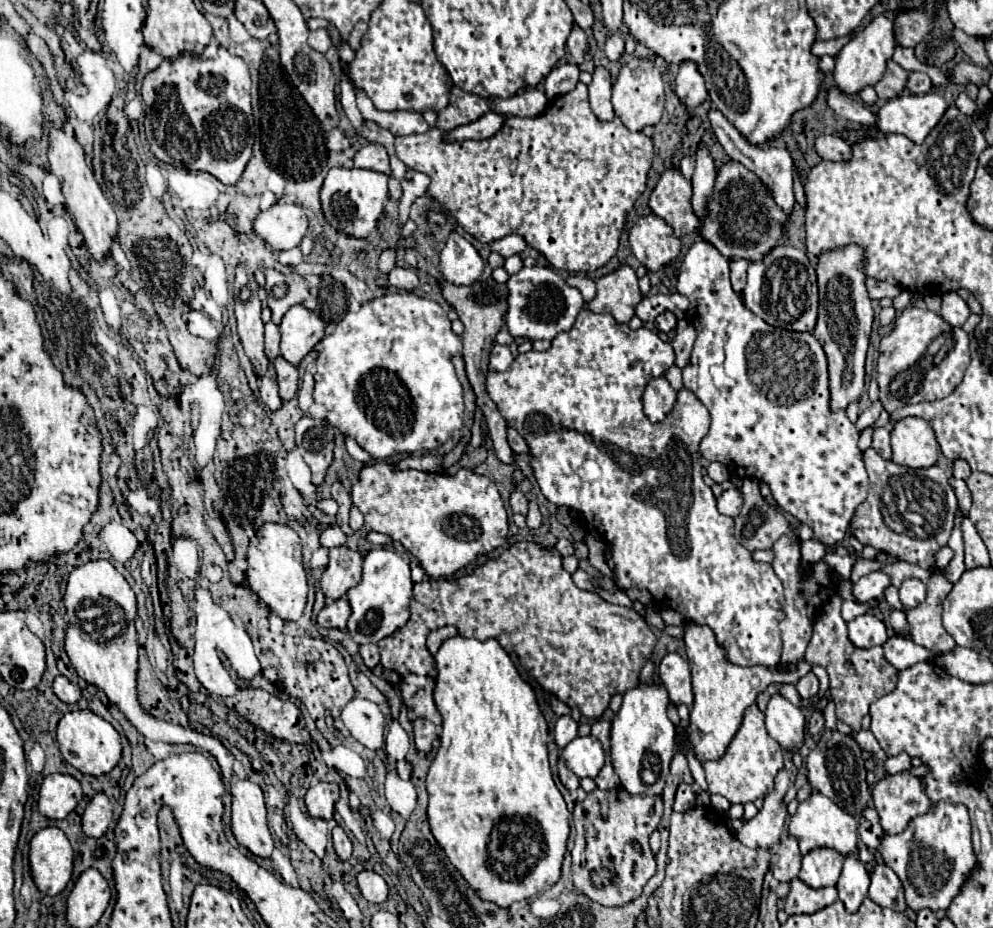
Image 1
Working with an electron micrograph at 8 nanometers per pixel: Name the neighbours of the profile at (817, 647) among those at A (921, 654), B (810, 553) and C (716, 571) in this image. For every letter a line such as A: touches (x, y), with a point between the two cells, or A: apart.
A: touches (887, 660)
B: apart
C: touches (810, 635)

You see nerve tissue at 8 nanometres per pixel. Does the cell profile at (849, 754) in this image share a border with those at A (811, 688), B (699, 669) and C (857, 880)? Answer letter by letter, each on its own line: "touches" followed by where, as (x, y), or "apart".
A: apart
B: apart
C: apart

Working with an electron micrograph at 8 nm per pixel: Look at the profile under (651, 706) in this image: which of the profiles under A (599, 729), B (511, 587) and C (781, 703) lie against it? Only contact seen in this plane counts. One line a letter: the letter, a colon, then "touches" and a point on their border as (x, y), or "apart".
A: touches (610, 737)
B: touches (630, 687)
C: apart

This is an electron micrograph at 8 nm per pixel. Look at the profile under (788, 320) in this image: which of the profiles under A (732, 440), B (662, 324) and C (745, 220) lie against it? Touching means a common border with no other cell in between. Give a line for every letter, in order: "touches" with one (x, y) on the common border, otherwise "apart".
A: touches (769, 323)
B: apart
C: touches (765, 256)

